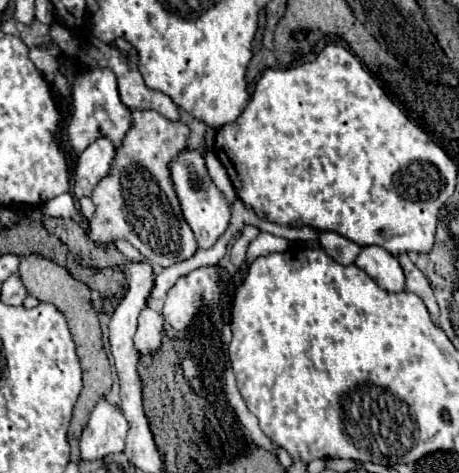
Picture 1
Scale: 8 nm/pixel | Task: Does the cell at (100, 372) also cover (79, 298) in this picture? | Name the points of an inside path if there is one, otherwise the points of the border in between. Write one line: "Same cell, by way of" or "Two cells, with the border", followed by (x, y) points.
Same cell, by way of (82, 335)

